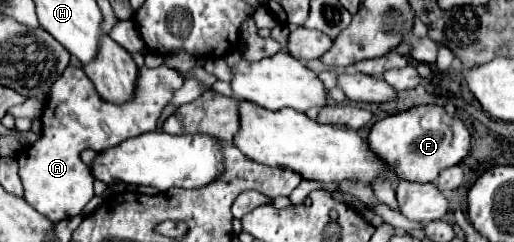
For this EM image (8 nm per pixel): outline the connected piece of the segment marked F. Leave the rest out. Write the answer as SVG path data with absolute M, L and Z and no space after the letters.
M419 105L389 115L371 127L367 141L371 149L383 155L395 173L399 173L399 179L417 183L435 181L443 169L459 165L471 149L471 133L465 123L457 117L449 117L441 105Z

